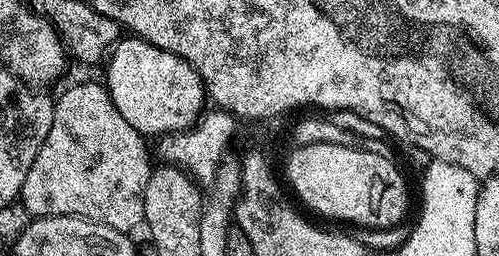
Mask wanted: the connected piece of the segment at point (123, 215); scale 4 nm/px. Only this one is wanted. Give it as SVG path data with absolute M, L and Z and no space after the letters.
M82 81L79 85L70 85L62 94L57 94L52 131L48 131L48 139L44 139L28 175L24 175L20 205L30 212L31 218L72 215L116 227L121 233L130 233L146 219L144 191L152 172L146 143L147 138L138 133L113 105L105 84Z

